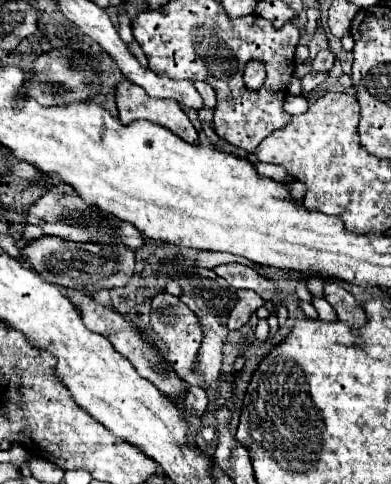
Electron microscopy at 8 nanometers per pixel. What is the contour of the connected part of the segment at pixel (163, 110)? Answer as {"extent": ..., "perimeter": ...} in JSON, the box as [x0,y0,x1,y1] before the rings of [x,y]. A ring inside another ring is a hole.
{"extent":[115,80,199,144],"perimeter":[[[121,80],[115,86],[115,102],[119,110],[119,120],[129,124],[129,120],[149,120],[169,128],[175,136],[189,144],[199,144],[197,132],[175,100],[151,98],[141,86]]]}

